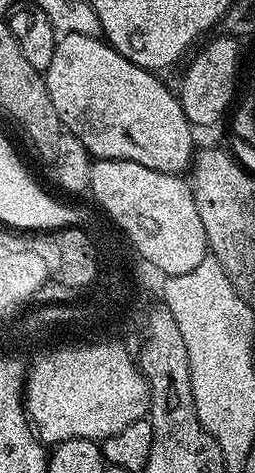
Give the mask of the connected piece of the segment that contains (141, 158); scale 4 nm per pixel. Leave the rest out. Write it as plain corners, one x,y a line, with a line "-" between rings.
63,33
58,36
55,56
47,67
44,78
47,91
59,111
62,126
88,151
90,158
106,161
134,161
164,173
184,174
195,156
194,126
185,117
178,94
160,81
156,72
131,63
122,53
117,53
101,37
88,37

